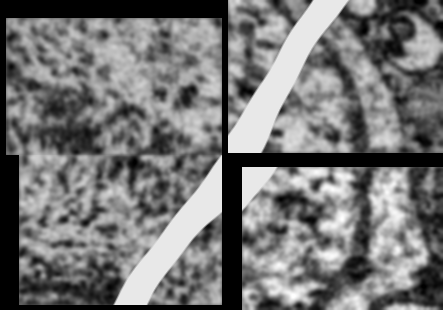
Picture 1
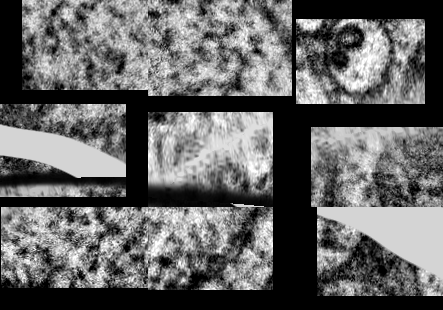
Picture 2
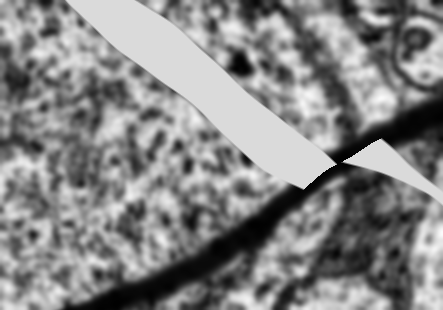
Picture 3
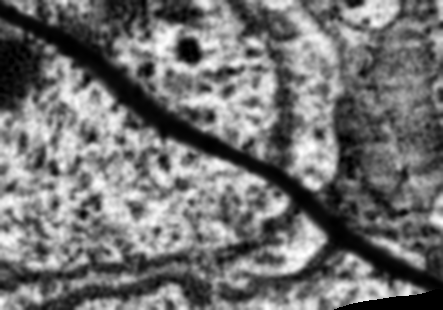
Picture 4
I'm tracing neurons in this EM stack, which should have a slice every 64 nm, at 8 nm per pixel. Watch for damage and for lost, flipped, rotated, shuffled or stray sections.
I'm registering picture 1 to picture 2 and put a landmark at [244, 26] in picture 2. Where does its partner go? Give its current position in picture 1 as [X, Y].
[257, 20]

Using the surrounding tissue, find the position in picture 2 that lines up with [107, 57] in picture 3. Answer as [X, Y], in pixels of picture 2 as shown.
[106, 22]

